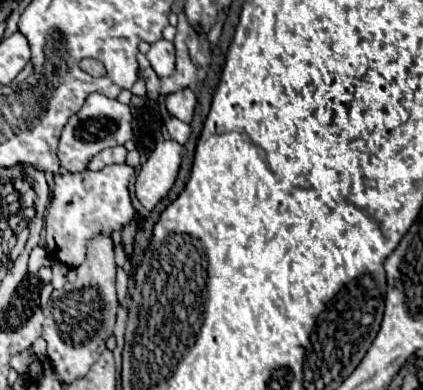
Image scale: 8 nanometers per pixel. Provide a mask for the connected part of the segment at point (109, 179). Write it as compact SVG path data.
M126 163L108 165L102 171L62 171L54 175L52 199L44 217L48 253L68 267L78 267L86 257L86 243L94 235L122 229L134 215L134 207L128 193L128 183L132 175L134 169Z

